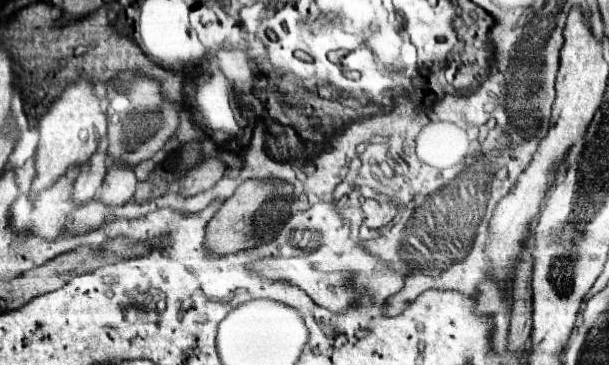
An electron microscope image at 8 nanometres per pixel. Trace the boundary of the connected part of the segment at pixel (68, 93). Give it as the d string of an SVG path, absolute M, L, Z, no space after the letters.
M79 79L69 85L61 97L53 103L47 115L39 121L39 145L35 153L37 175L33 179L29 197L35 199L41 191L49 189L59 177L63 177L71 167L83 165L99 149L103 135L107 133L107 115L101 109L101 101L95 95L93 85L87 79Z

